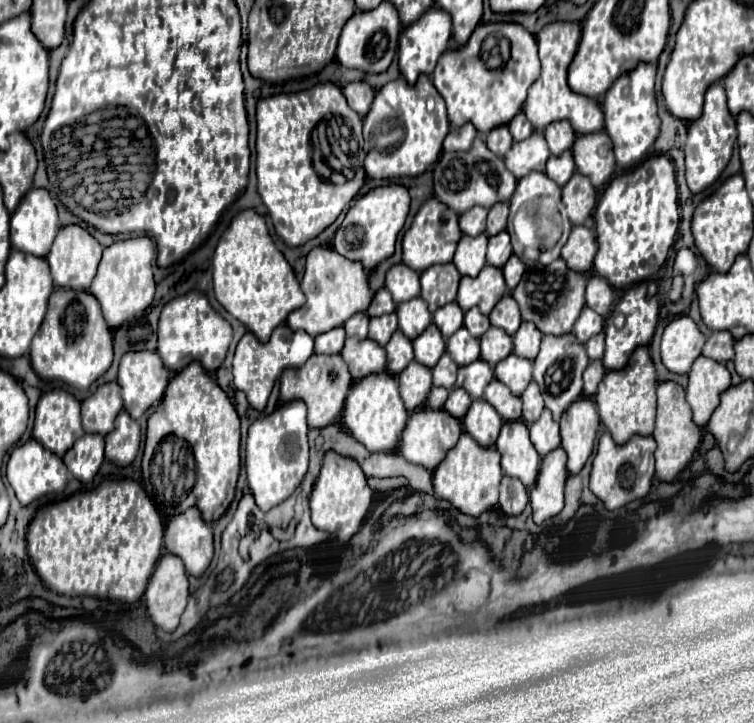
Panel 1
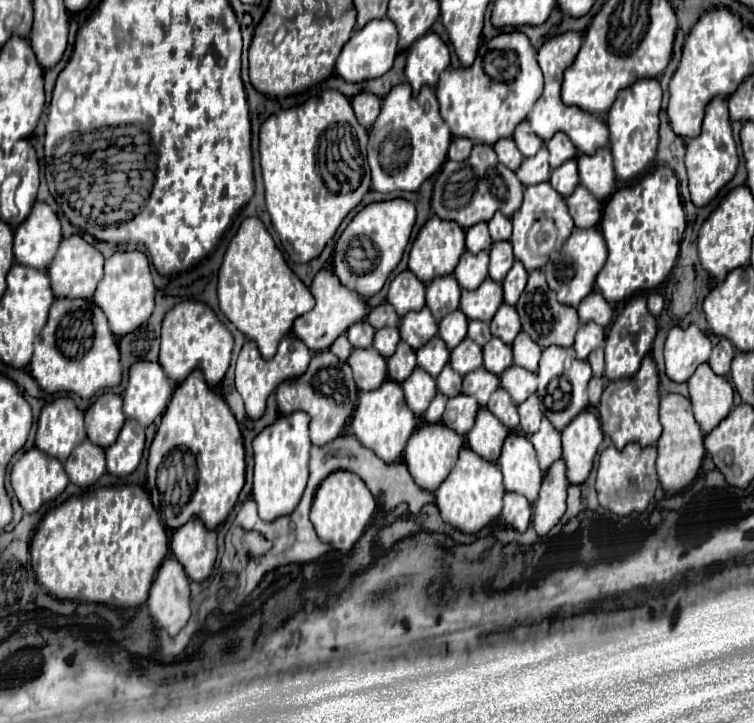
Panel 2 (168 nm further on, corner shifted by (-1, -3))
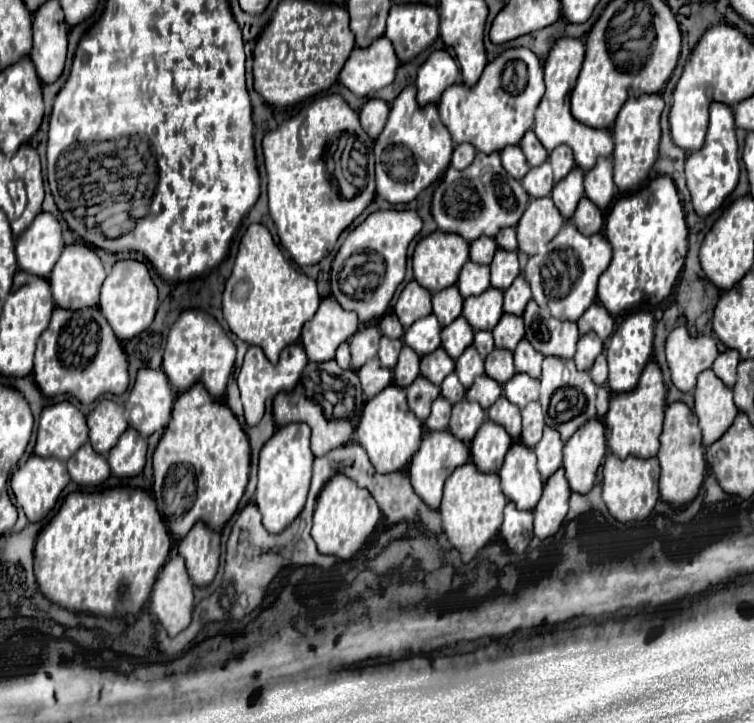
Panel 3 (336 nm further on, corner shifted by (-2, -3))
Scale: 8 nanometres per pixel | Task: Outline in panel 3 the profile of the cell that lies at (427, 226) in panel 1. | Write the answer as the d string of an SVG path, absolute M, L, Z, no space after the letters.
M435 231L421 239L413 251L415 281L429 293L457 283L461 267L469 261L469 243L457 235Z

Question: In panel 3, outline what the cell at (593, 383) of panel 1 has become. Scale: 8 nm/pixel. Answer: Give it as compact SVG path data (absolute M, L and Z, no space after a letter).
M607 385L605 387L599 387L599 391L597 391L597 415L599 417L605 417L607 409L609 409L609 399L611 399L609 387Z

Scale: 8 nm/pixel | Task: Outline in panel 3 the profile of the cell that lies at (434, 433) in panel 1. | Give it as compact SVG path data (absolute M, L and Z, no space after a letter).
M429 431L425 433L425 439L421 441L421 451L417 451L417 455L413 455L411 463L409 463L409 479L413 485L413 491L423 499L423 503L437 511L441 497L443 497L443 483L445 479L461 465L465 465L469 461L469 447L467 443L459 441L453 433L449 431Z

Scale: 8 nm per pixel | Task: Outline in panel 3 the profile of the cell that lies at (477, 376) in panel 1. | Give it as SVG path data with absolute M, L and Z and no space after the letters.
M481 375L481 379L475 379L473 387L467 389L467 399L469 401L477 401L485 411L499 399L499 395L503 393L503 387L489 379L487 375Z

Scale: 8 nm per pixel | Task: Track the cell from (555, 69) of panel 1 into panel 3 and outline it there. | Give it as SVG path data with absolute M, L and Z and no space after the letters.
M563 37L553 45L553 49L551 49L547 61L545 61L545 87L547 87L547 91L543 95L543 101L537 107L533 133L537 135L537 139L541 141L541 145L549 153L555 147L563 145L563 143L569 145L573 149L577 167L583 173L587 173L595 165L595 161L599 157L611 157L611 153L613 153L613 137L611 137L609 129L593 129L593 127L587 127L587 125L579 123L569 111L569 93L575 87L577 75L579 75L581 65L583 65L583 57L585 57L585 45L583 45L581 39Z

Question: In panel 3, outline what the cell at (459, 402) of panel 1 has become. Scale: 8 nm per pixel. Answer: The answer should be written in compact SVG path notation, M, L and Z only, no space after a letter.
M463 399L457 405L453 405L449 431L453 435L457 435L457 439L461 439L463 443L469 443L485 419L487 419L487 415L479 403L471 403L471 401Z

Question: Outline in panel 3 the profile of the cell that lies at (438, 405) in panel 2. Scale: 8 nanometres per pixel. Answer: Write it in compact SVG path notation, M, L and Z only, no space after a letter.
M439 397L435 403L433 403L433 409L431 409L431 415L429 419L425 421L425 427L429 431L445 431L449 427L449 417L451 417L451 403L443 397Z

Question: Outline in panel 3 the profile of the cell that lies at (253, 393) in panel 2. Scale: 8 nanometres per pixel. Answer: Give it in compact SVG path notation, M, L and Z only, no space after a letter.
M293 343L289 347L285 347L281 351L281 359L277 365L271 365L267 361L267 357L263 355L261 347L249 347L247 355L245 355L245 361L239 369L239 375L237 375L237 383L239 383L239 391L241 391L241 401L243 401L243 407L245 407L245 421L247 425L257 425L263 417L263 405L269 397L285 391L293 391L293 387L297 385L299 377L301 377L301 371L305 369L307 365L307 355L305 355L305 349L299 345L299 343Z

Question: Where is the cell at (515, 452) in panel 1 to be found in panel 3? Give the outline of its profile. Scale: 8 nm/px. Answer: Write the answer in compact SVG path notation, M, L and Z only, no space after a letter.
M513 443L507 451L505 463L499 471L501 489L509 501L521 511L533 511L541 499L543 481L537 471L537 457L533 449L523 443Z

